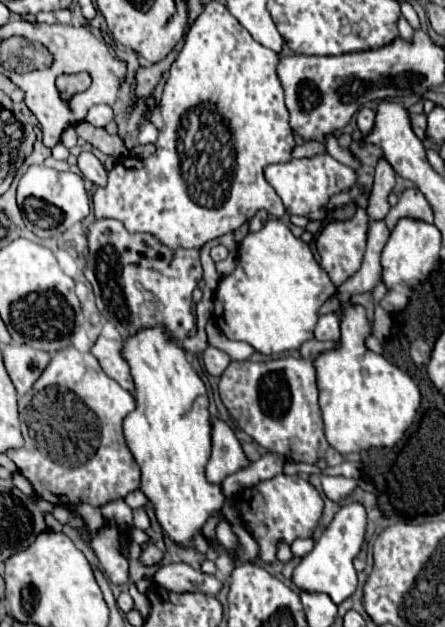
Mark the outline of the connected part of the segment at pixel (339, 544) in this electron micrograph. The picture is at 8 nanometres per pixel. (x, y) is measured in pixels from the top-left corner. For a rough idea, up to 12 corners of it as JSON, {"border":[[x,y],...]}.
{"border":[[340,507],[292,583],[336,605],[358,585],[364,507]]}

